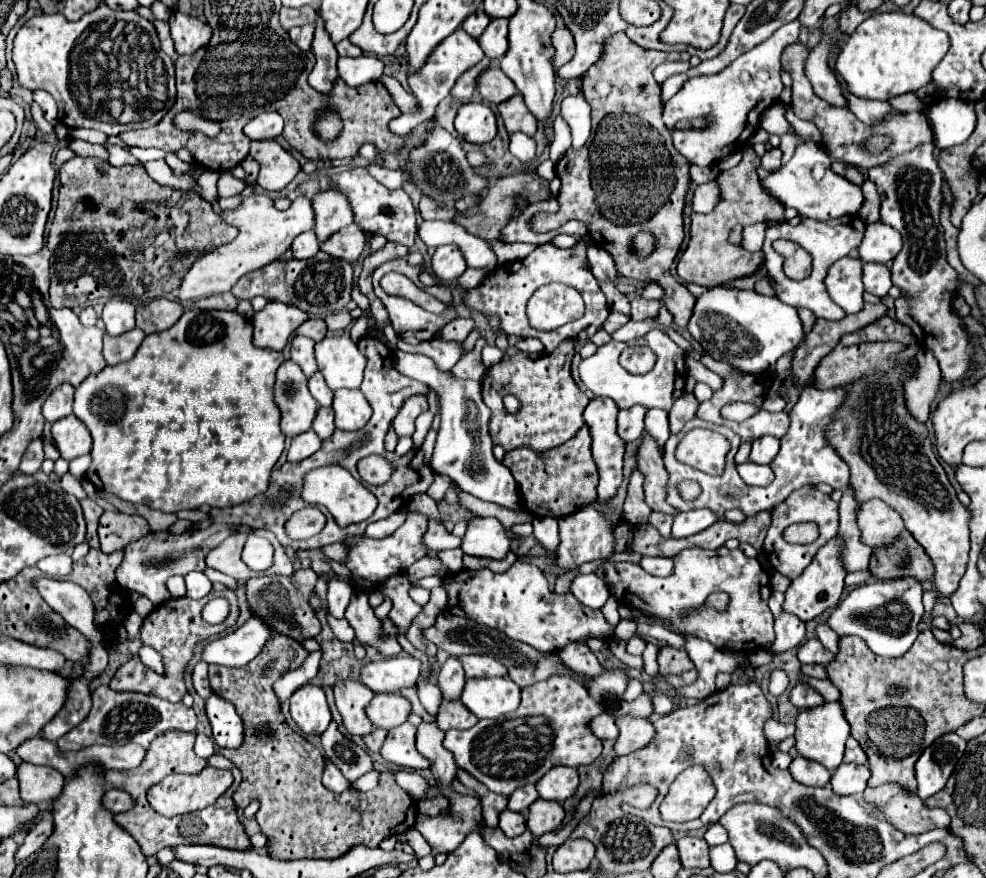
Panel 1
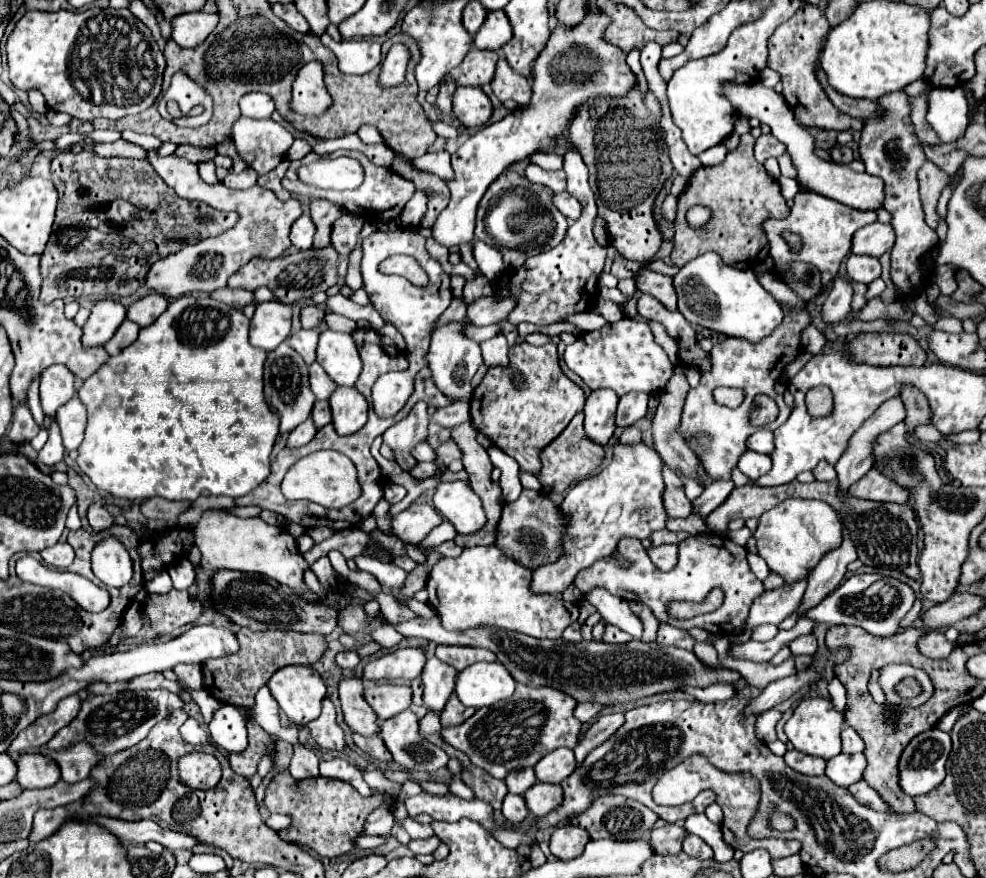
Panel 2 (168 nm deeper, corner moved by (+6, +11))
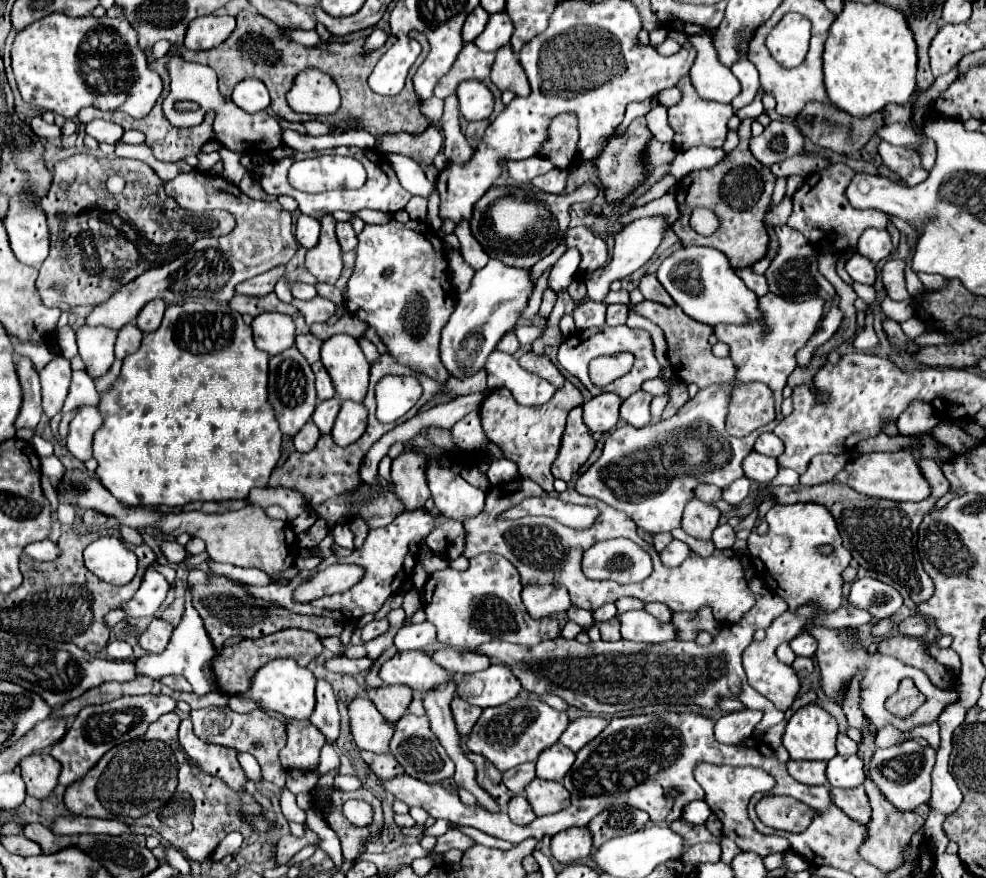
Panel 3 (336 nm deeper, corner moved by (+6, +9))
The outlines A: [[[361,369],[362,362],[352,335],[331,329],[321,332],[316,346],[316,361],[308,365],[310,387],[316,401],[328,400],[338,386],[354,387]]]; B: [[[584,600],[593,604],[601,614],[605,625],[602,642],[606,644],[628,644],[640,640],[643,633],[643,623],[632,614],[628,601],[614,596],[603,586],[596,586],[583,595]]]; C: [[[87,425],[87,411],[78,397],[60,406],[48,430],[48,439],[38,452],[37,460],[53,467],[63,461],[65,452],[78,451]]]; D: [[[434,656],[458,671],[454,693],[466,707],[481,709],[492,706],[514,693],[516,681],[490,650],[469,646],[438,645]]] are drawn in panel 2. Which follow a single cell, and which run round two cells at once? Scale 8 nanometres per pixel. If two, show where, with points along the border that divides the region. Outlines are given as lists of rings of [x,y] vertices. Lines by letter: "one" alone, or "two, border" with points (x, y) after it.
A: two, border (316, 360), (326, 373), (338, 385)
B: two, border (607, 624), (618, 627), (634, 638)
C: two, border (54, 419), (59, 428), (62, 445), (66, 450)
D: two, border (498, 660), (490, 662), (477, 661), (458, 672)

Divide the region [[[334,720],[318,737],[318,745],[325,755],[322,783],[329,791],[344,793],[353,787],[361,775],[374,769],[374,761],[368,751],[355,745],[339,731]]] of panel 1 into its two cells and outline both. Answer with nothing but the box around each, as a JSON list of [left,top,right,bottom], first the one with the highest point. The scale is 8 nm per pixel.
[[318,720,374,784],[322,761,353,793]]

